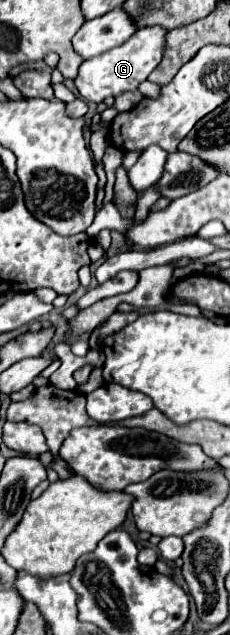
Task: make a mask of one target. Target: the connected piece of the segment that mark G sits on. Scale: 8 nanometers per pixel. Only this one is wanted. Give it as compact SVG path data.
M160 26L152 28L140 28L132 38L128 38L122 46L112 48L110 52L104 52L104 56L96 56L92 60L82 62L78 68L78 76L74 80L78 92L88 102L104 102L110 96L120 96L124 92L134 92L138 86L150 76L150 72L158 66L162 52L164 52L164 34L166 30Z

